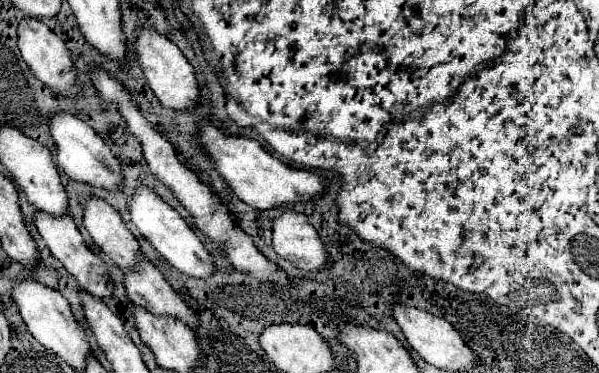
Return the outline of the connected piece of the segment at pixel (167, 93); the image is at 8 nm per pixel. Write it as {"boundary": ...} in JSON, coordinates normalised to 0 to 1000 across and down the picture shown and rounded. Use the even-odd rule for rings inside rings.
{"boundary":[[[242,75],[242,80],[235,80],[235,91],[225,113],[225,129],[229,129],[229,166],[239,182],[242,214],[249,220],[255,252],[265,263],[265,273],[275,290],[306,300],[306,295],[322,295],[332,279],[336,247],[332,247],[332,231],[326,214],[326,188],[282,102],[262,91],[252,75]]]}

